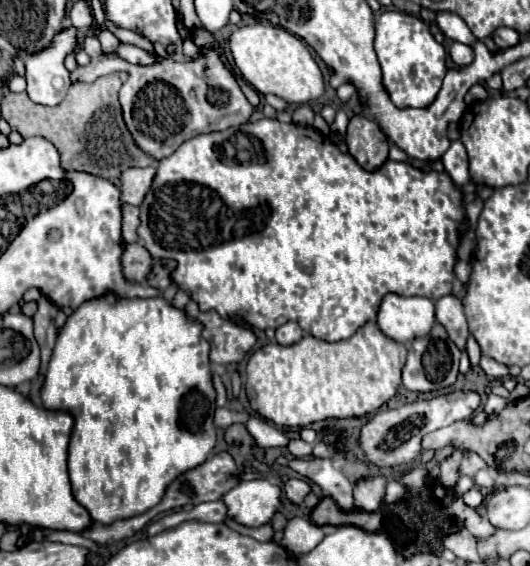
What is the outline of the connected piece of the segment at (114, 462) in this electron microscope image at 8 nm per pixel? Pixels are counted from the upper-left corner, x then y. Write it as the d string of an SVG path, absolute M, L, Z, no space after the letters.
M104 295L100 299L92 299L82 303L70 317L68 323L62 327L56 347L52 351L52 359L48 365L42 399L48 411L66 411L74 417L74 429L70 435L68 447L68 475L72 483L72 493L76 501L88 509L90 519L94 523L110 525L118 519L128 519L146 513L154 505L160 503L166 487L182 473L198 467L206 461L208 453L216 445L216 425L214 425L214 411L216 411L216 393L210 379L210 343L202 337L202 325L186 319L186 313L172 307L166 299L122 299L118 295Z

